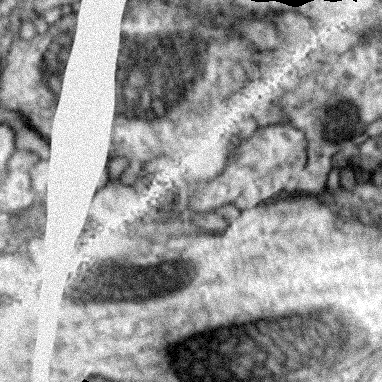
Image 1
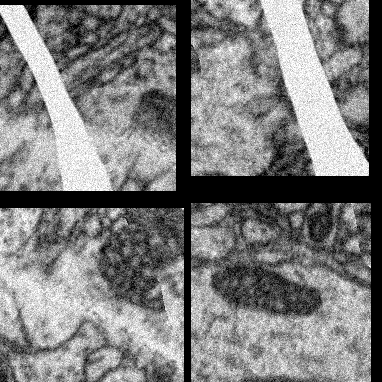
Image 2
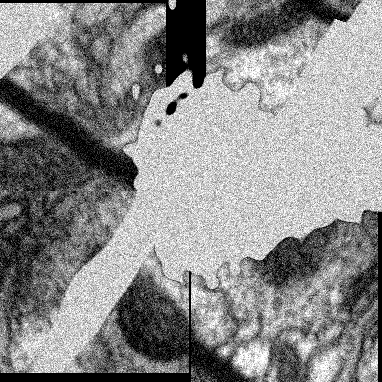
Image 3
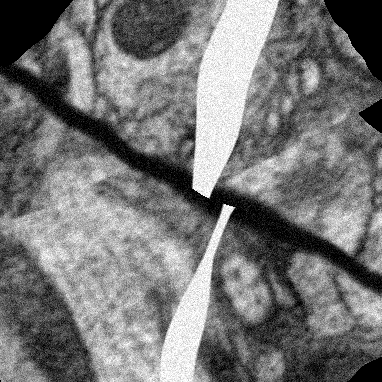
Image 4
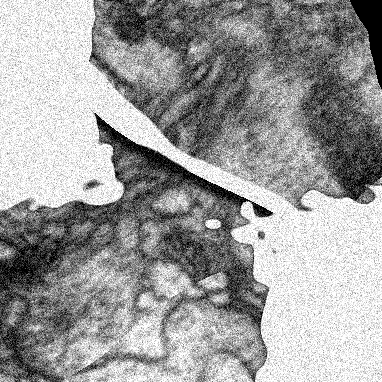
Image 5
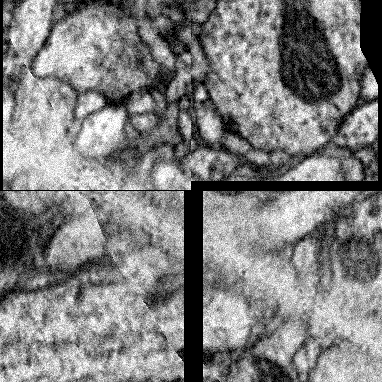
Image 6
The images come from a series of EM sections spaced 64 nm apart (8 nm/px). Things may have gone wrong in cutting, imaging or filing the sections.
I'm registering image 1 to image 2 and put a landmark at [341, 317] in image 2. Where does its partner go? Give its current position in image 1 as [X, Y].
[233, 247]

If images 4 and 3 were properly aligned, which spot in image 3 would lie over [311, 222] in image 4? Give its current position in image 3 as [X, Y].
[250, 279]

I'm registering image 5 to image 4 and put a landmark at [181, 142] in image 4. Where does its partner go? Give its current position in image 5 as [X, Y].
[125, 170]

